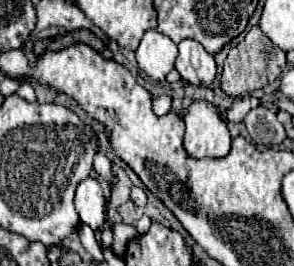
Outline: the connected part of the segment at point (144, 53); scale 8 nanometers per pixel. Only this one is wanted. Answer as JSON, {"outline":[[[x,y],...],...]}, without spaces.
{"outline":[[[149,29],[143,35],[135,57],[141,71],[145,71],[155,81],[165,81],[167,73],[173,69],[173,63],[177,59],[177,45],[167,35]]]}

